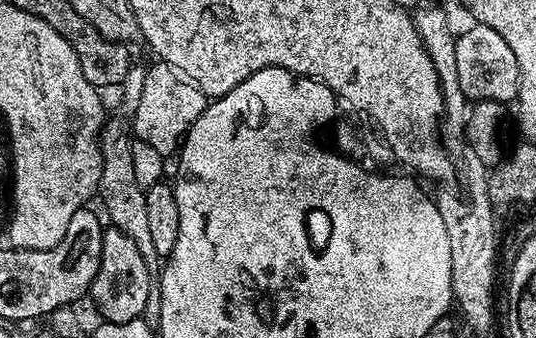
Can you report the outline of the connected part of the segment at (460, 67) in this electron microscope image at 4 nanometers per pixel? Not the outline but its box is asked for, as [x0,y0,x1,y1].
[455,24,519,103]

